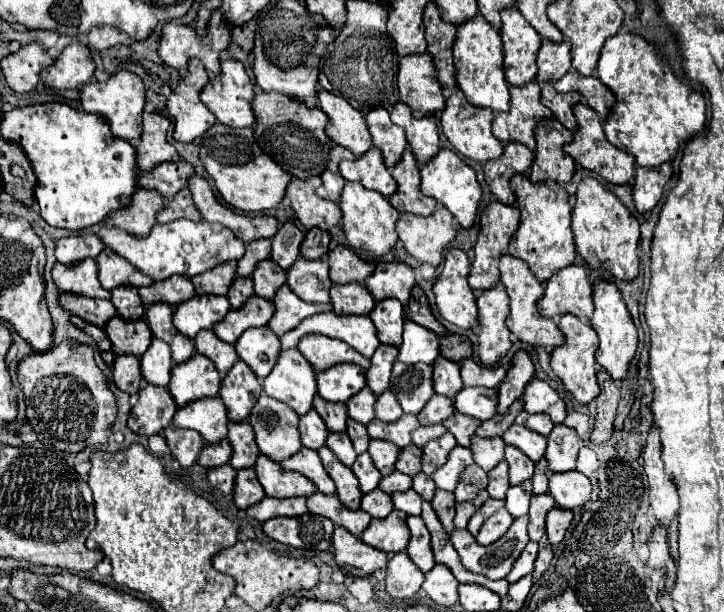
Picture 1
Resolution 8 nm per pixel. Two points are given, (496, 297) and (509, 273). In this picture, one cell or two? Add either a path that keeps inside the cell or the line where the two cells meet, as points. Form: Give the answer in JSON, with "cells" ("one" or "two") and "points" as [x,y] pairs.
{"cells":"two","points":[[500,282],[504,284],[505,290],[509,295],[510,312],[506,319],[506,325],[511,331],[514,341]]}

